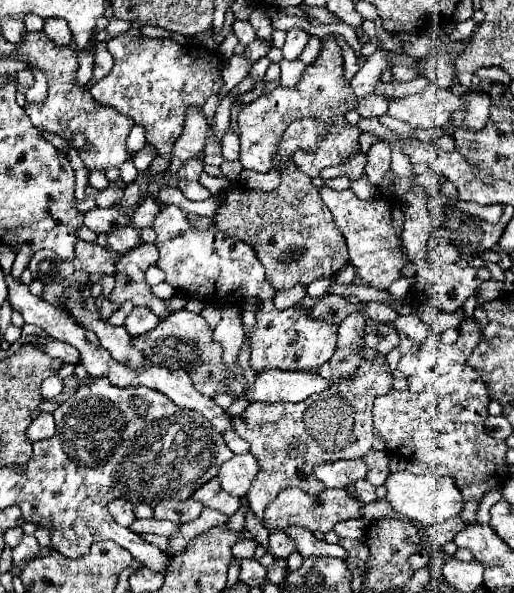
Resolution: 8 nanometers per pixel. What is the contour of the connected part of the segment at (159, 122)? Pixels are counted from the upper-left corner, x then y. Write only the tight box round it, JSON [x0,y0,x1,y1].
[90,34,224,156]

